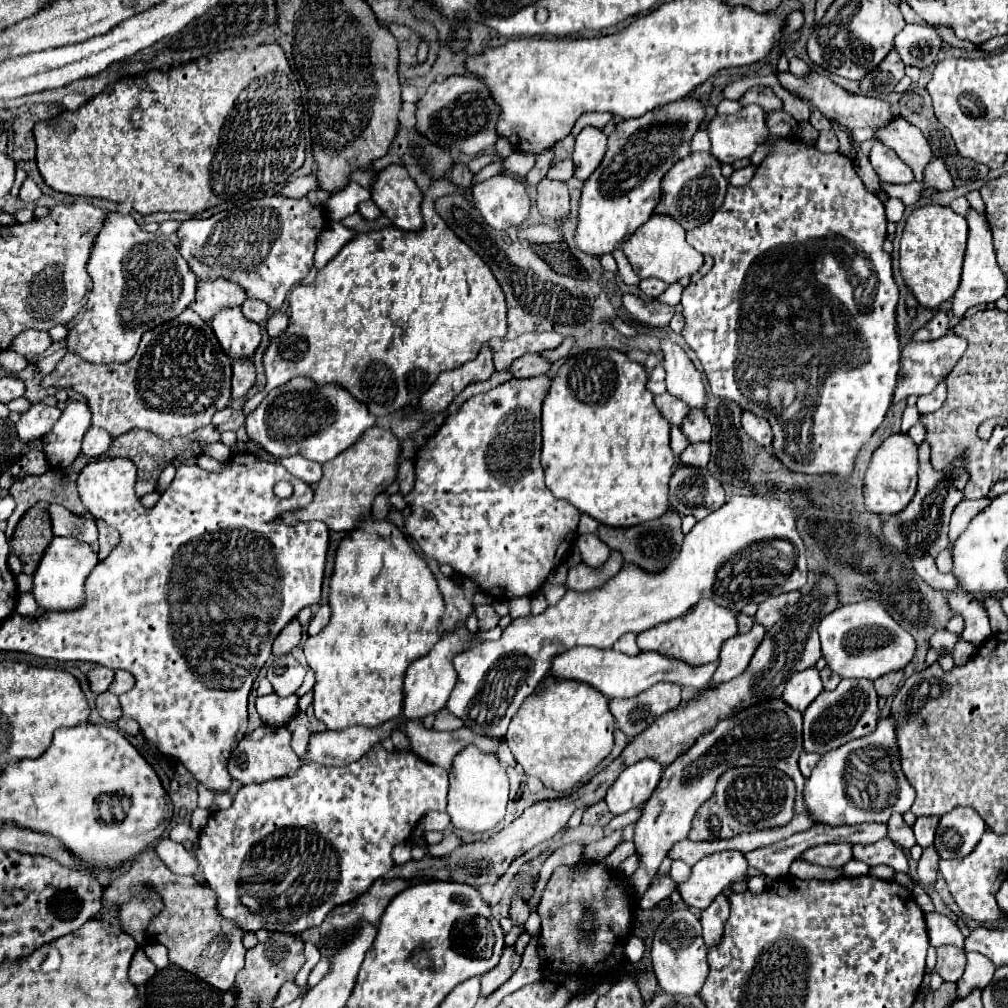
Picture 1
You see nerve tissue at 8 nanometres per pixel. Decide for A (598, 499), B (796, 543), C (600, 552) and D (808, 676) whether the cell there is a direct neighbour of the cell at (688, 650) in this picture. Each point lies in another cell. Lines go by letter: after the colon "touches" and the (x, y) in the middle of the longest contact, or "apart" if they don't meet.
A: apart
B: touches (688, 613)
C: apart
D: apart

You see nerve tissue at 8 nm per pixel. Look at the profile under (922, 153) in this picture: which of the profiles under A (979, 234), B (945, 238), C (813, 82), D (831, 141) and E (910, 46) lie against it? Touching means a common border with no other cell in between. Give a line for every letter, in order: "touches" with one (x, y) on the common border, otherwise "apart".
A: apart
B: apart
C: touches (885, 125)
D: apart
E: apart

